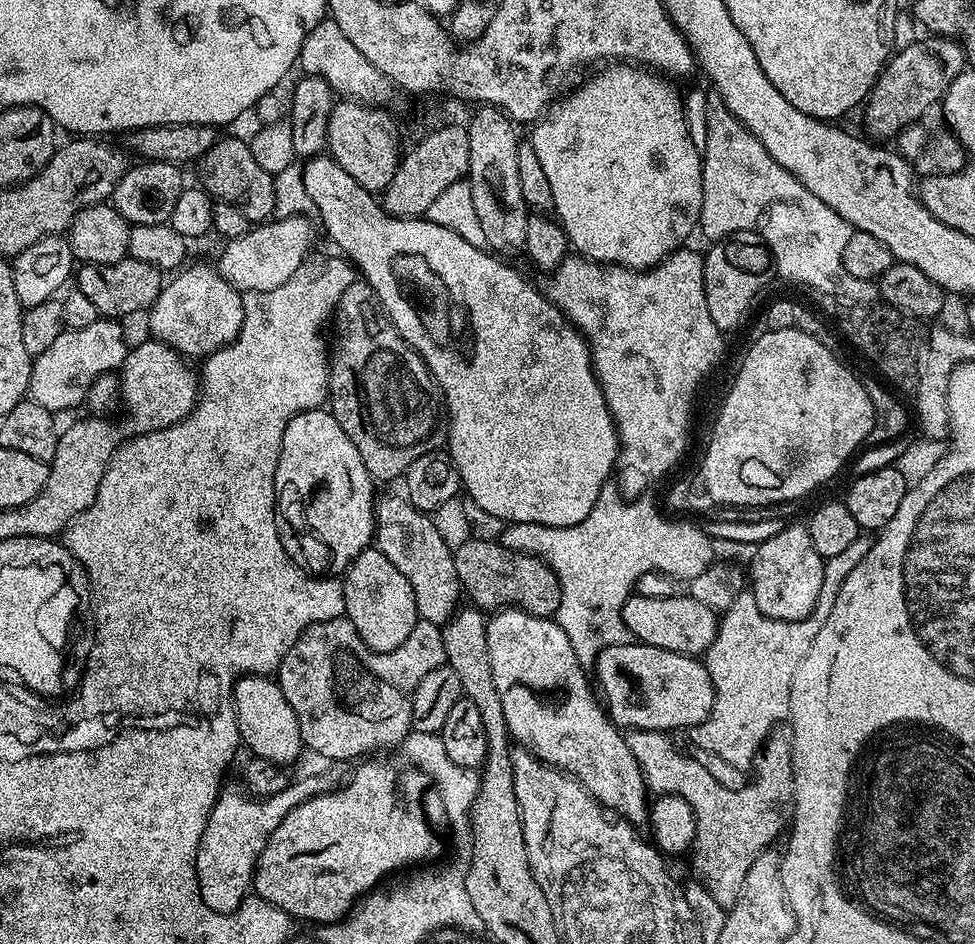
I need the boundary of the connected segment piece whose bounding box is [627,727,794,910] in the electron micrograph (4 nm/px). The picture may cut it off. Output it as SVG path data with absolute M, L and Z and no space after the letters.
M784 727L769 734L768 741L765 742L764 749L756 760L756 773L750 776L753 784L745 782L739 788L722 786L722 782L718 782L714 774L710 774L710 770L706 770L706 766L702 766L702 762L696 760L695 755L687 756L682 749L676 748L675 742L672 741L673 737L669 733L634 728L627 733L627 738L630 754L638 758L638 766L642 770L649 789L660 796L682 798L690 806L690 810L694 810L696 838L690 849L692 868L696 871L697 878L704 883L709 898L721 910L733 908L746 886L746 874L750 871L754 858L758 858L760 852L771 849L775 845L772 843L779 838L780 831L783 828L785 831L790 822L794 774L792 773L792 745L789 729Z

